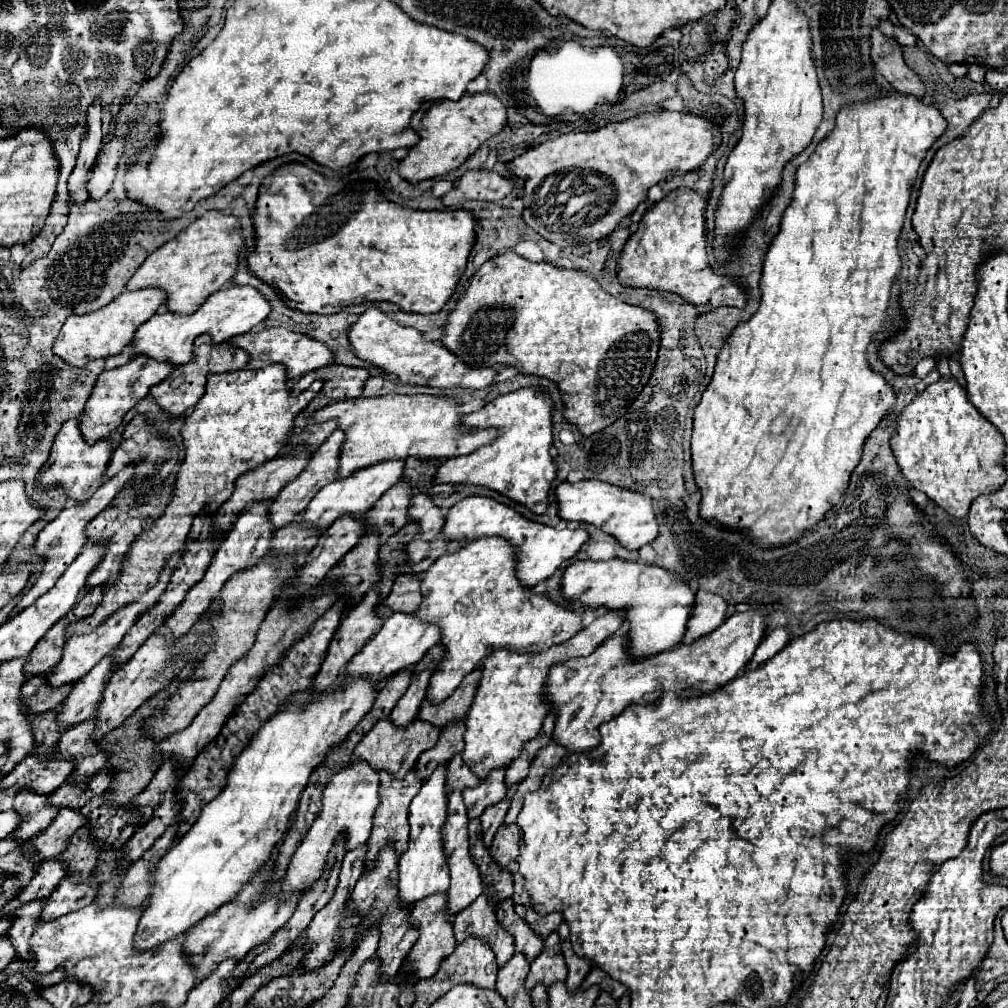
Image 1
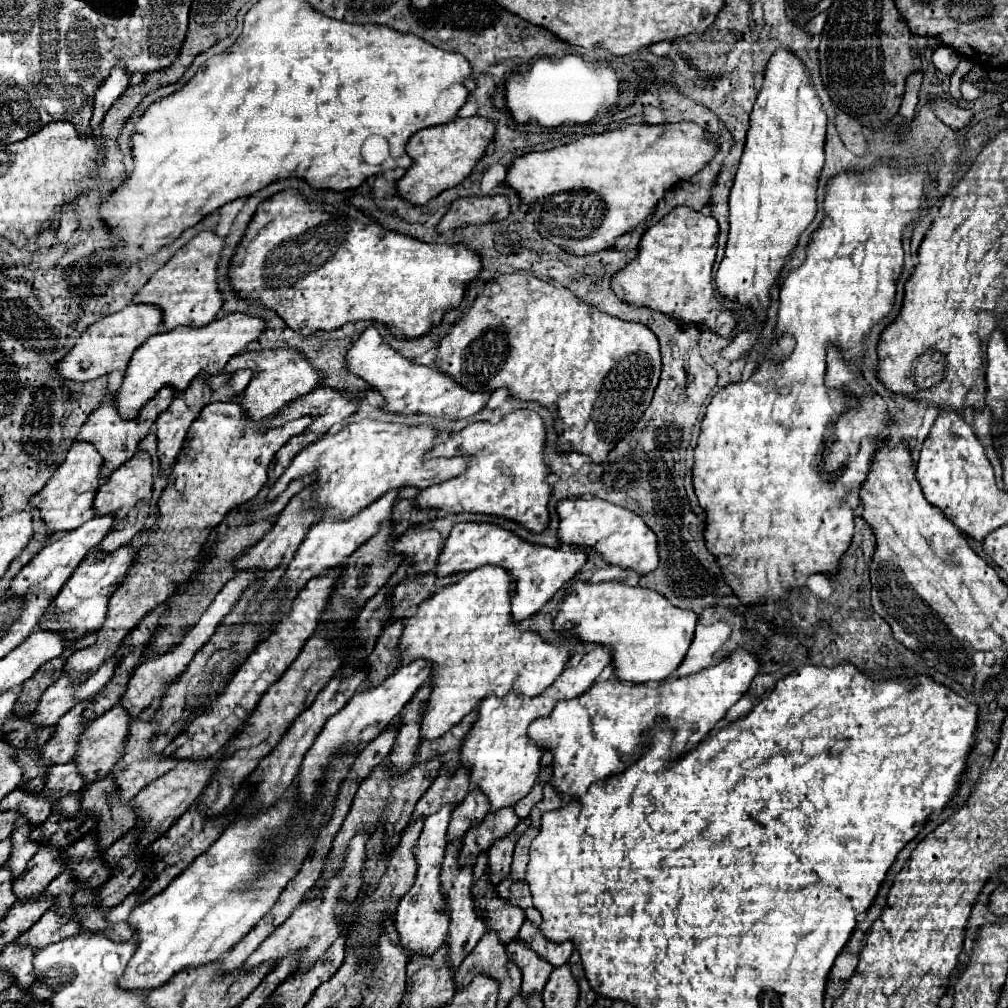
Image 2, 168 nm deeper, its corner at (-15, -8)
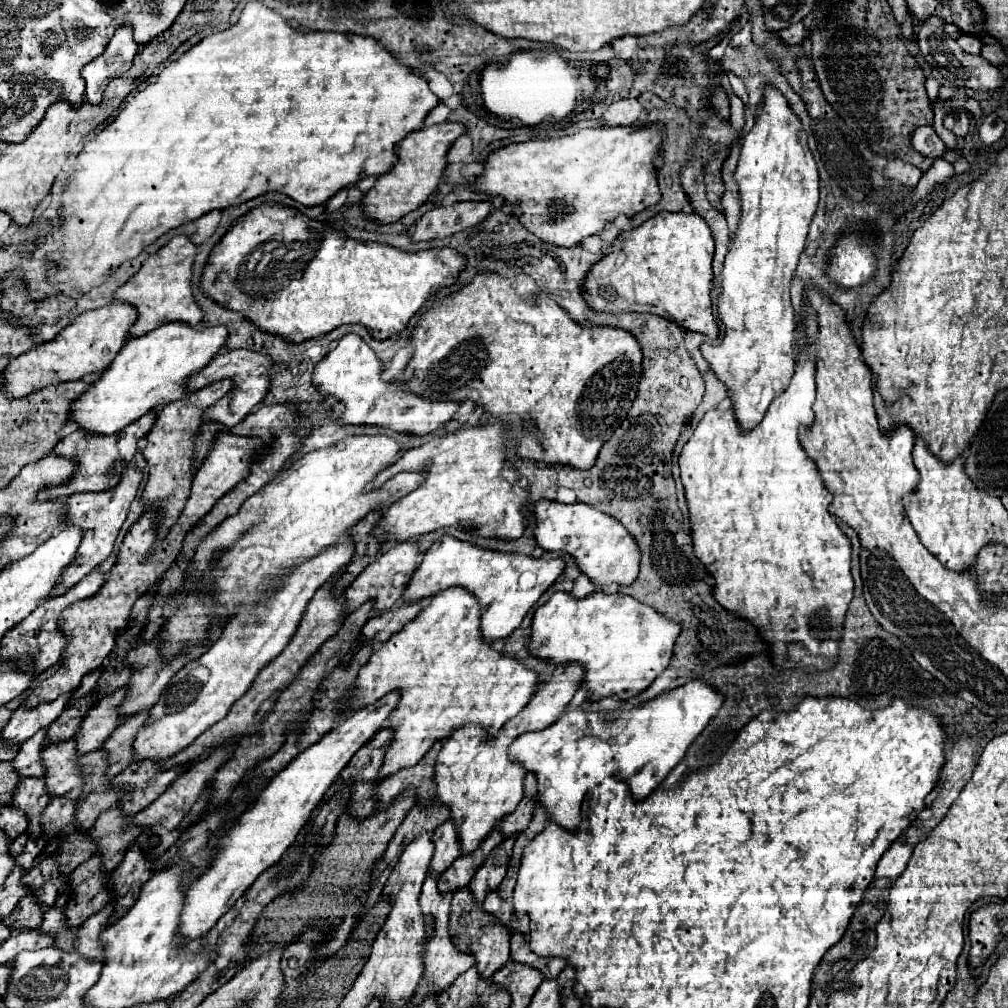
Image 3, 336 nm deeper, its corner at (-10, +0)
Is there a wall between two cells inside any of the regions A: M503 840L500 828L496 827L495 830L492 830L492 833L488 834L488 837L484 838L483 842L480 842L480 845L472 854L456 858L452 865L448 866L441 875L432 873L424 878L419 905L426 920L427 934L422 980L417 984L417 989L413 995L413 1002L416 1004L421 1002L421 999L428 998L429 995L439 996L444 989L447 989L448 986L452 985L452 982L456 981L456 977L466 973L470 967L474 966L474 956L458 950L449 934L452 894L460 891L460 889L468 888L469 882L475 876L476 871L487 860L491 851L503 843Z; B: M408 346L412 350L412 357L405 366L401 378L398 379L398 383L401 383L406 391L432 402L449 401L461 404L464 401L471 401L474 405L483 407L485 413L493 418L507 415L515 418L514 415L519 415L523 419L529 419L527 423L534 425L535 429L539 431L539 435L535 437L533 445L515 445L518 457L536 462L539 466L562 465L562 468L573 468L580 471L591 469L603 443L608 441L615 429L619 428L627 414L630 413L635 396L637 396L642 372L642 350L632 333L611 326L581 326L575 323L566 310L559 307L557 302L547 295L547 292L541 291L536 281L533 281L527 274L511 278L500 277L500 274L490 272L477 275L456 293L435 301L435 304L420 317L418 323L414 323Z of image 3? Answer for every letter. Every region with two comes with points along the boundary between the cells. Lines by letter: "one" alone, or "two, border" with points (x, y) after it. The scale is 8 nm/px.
A: two, border (437, 875), (437, 888), (442, 893), (449, 892), (451, 894)
B: one

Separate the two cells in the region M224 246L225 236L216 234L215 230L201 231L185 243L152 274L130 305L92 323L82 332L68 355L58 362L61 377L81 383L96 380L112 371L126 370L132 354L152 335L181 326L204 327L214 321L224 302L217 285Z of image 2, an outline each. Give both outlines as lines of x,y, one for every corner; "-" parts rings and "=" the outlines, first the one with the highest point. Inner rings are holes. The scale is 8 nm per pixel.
215,230
201,231
195,235
189,243
185,243
177,253
163,265
162,268
155,271
152,277
142,286
140,291
134,295
133,303
145,303
158,306
163,312
162,330
169,331
175,327
204,327
219,316
218,311
222,310
223,296
217,281
219,276
219,261
222,250
225,246
225,236
216,234
=
132,302
117,313
89,325
68,355
58,362
58,372
65,380
81,383
96,380
112,371
126,370
132,354
152,335
161,332
162,326
163,312
158,306

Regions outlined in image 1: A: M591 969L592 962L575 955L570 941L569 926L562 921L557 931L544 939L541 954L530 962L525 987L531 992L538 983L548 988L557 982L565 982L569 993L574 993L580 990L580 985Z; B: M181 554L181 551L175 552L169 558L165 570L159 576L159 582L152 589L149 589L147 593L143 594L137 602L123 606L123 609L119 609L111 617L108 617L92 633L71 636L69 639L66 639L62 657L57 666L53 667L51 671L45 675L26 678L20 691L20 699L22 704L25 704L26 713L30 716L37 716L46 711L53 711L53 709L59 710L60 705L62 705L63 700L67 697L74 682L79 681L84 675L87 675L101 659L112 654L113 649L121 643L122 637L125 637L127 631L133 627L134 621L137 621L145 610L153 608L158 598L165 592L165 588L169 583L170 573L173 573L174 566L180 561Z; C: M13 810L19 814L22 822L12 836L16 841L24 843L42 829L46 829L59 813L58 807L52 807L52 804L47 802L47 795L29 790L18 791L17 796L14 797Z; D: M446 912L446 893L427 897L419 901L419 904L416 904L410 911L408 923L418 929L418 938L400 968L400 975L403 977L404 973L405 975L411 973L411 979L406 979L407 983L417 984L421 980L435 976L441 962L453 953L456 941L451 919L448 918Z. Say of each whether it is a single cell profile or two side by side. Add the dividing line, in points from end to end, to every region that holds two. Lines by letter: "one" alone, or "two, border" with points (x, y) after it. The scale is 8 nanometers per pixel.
A: two, border (556, 931), (567, 970), (564, 981)
B: two, border (45, 675), (46, 681), (51, 686), (60, 686), (71, 681), (73, 682)
C: one
D: one

